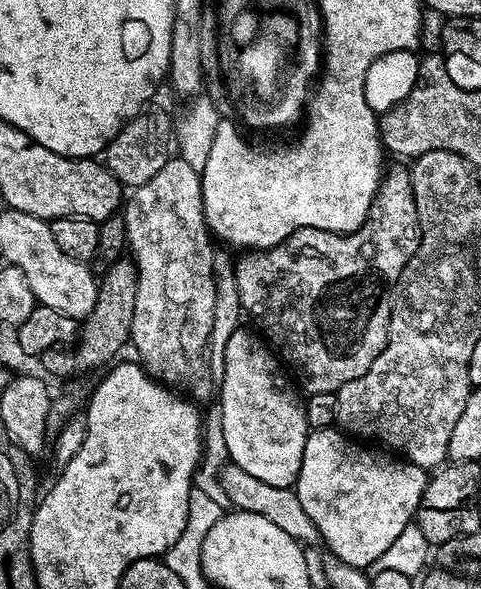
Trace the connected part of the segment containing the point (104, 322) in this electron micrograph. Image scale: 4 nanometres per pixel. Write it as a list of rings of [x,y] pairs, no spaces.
[[[121,260],[107,267],[103,272],[104,278],[102,274],[98,282],[96,303],[91,312],[82,319],[78,337],[71,347],[72,354],[66,355],[65,358],[45,357],[43,359],[45,375],[53,374],[56,378],[70,378],[74,374],[96,370],[99,366],[107,367],[113,361],[111,358],[124,345],[126,347],[129,345],[134,324],[134,302],[138,296],[138,271],[135,261]]]

